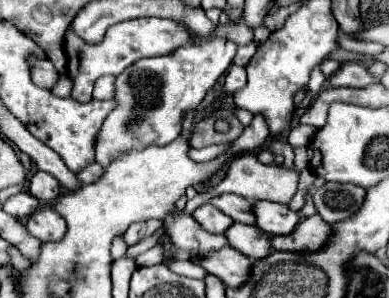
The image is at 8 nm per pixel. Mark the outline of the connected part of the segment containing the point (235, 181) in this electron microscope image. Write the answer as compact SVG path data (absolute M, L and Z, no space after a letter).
M299 146L295 148L295 168L289 170L287 166L265 166L257 160L255 154L243 154L243 156L237 156L231 164L229 164L229 170L227 170L227 176L215 186L211 188L209 192L205 194L199 194L195 196L193 200L187 202L183 213L191 214L197 206L205 204L207 200L211 200L213 196L219 196L219 194L225 194L225 192L231 192L231 194L239 194L247 200L269 200L269 202L277 202L277 204L289 204L291 198L295 196L295 190L297 190L297 182L299 182L299 170L307 168L309 166L309 158L307 158L307 146Z

